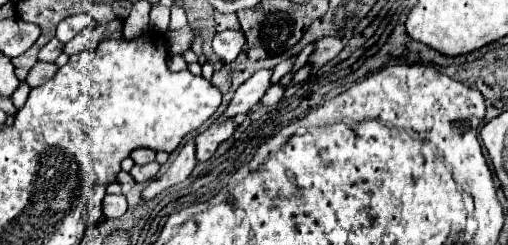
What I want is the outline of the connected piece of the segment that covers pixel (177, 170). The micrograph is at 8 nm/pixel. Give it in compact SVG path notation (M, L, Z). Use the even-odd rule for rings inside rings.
M188 141L188 143L180 149L180 153L178 153L178 157L174 159L174 163L170 165L170 169L168 169L164 175L160 175L158 179L154 179L154 181L140 193L140 197L142 197L144 201L152 201L152 199L154 199L158 193L162 193L164 189L170 189L170 187L186 181L186 179L190 177L192 169L194 169L194 165L196 165L196 155L194 155L194 153L196 153L196 151L194 151L194 141Z

